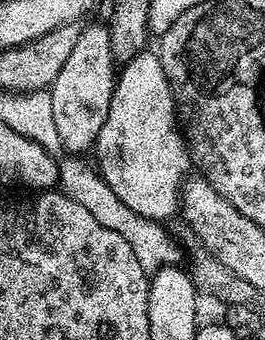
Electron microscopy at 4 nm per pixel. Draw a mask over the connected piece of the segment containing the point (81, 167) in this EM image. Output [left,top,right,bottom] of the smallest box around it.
[58,155,182,273]

